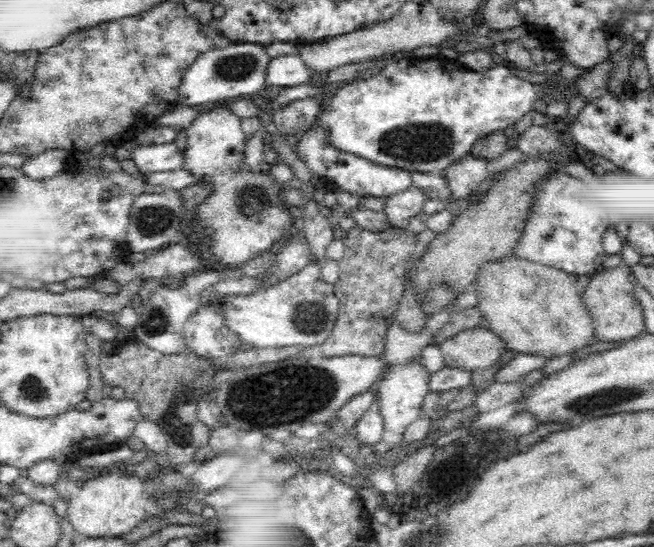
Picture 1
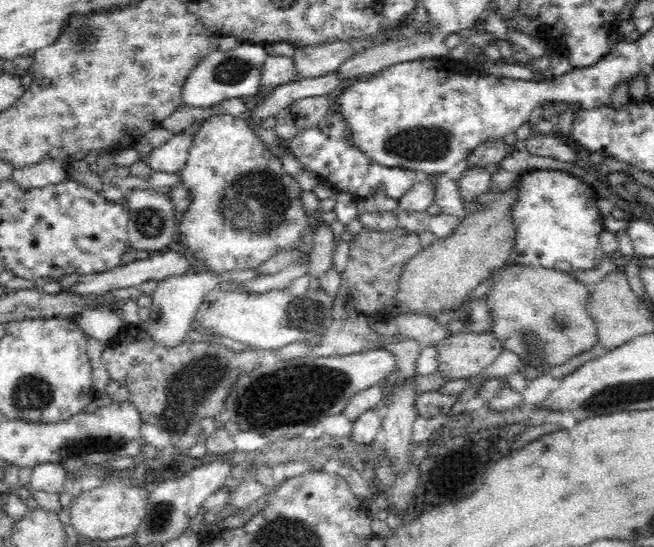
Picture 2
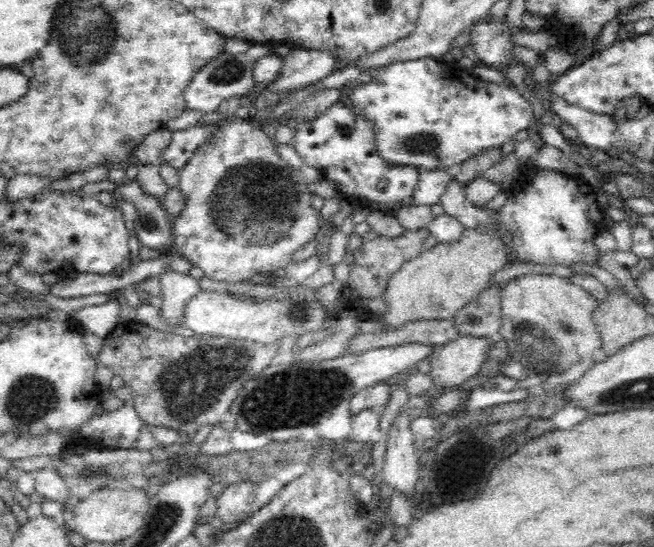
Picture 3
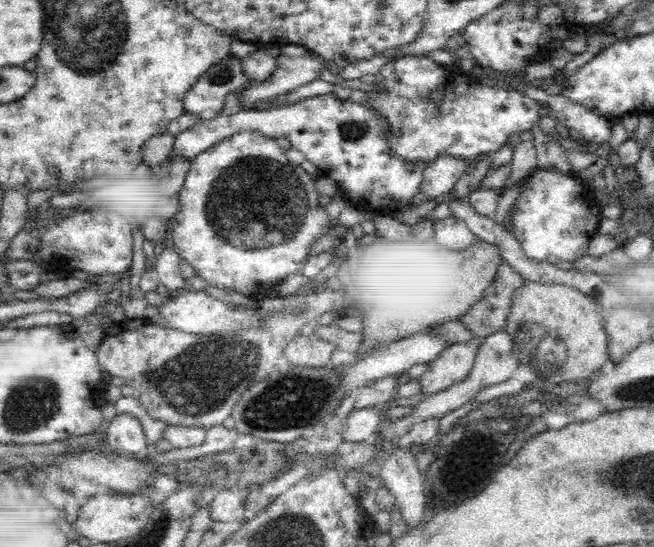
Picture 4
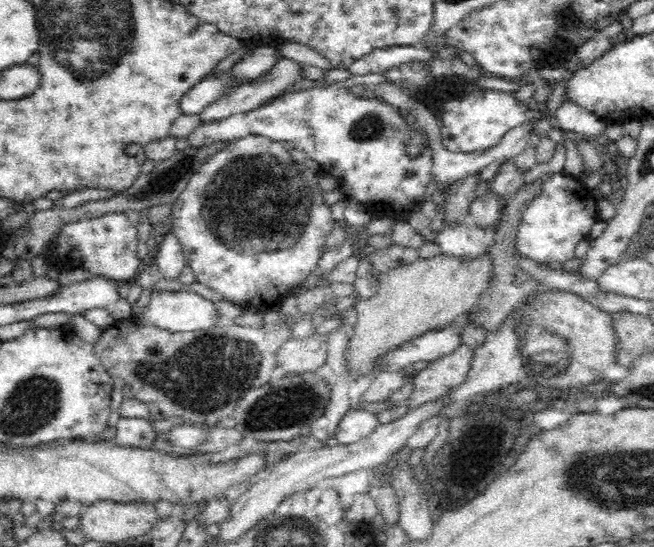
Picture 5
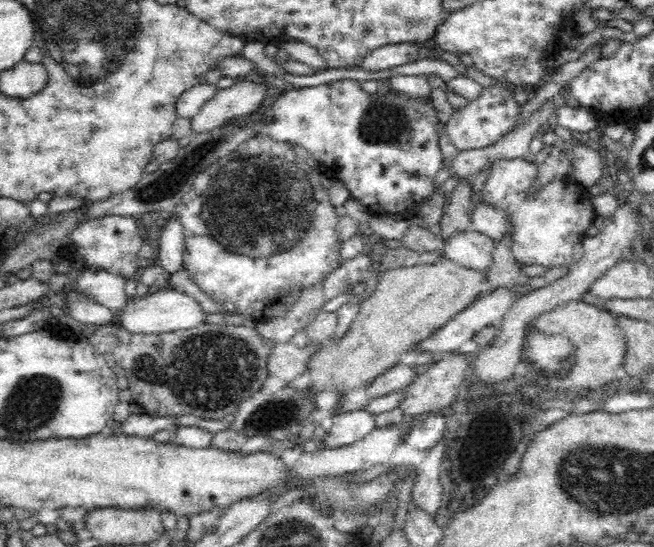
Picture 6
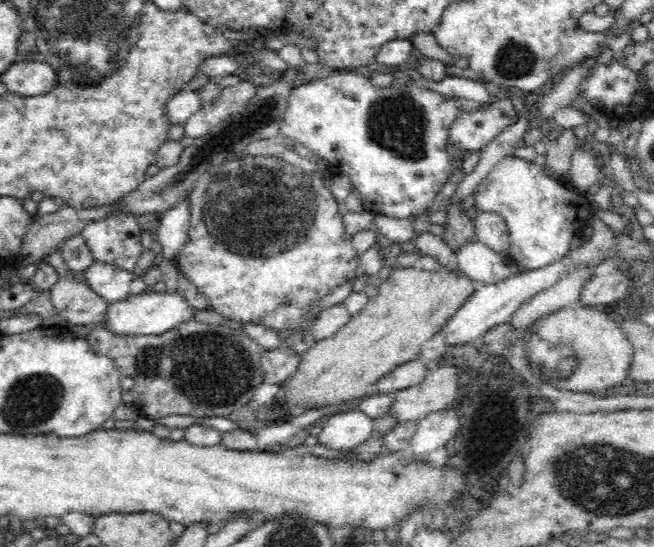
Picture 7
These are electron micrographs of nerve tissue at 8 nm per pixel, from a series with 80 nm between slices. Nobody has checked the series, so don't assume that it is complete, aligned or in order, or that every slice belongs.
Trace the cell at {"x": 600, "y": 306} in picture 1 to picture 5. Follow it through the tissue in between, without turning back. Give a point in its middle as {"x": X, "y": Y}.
{"x": 636, "y": 335}

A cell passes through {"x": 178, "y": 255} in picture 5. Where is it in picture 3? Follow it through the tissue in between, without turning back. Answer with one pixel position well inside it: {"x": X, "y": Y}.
{"x": 176, "y": 289}

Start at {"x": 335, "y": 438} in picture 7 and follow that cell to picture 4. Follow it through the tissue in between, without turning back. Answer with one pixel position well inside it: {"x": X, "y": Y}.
{"x": 361, "y": 424}

